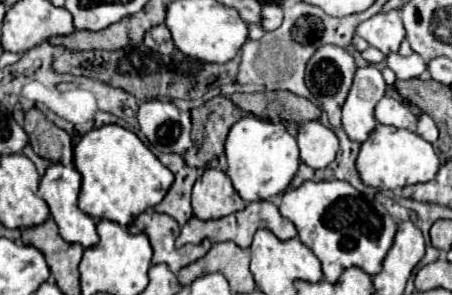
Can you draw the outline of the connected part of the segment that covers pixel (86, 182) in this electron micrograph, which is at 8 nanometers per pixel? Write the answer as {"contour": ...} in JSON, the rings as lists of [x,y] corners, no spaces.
{"contour":[[[112,124],[94,128],[82,136],[82,140],[74,146],[74,166],[82,174],[82,186],[78,196],[80,210],[92,218],[106,218],[106,220],[118,222],[120,226],[132,224],[134,218],[140,216],[146,208],[152,208],[154,204],[158,204],[158,200],[166,196],[170,184],[174,182],[174,176],[170,176],[170,170],[162,168],[162,162],[144,146],[144,142],[134,132]]]}

